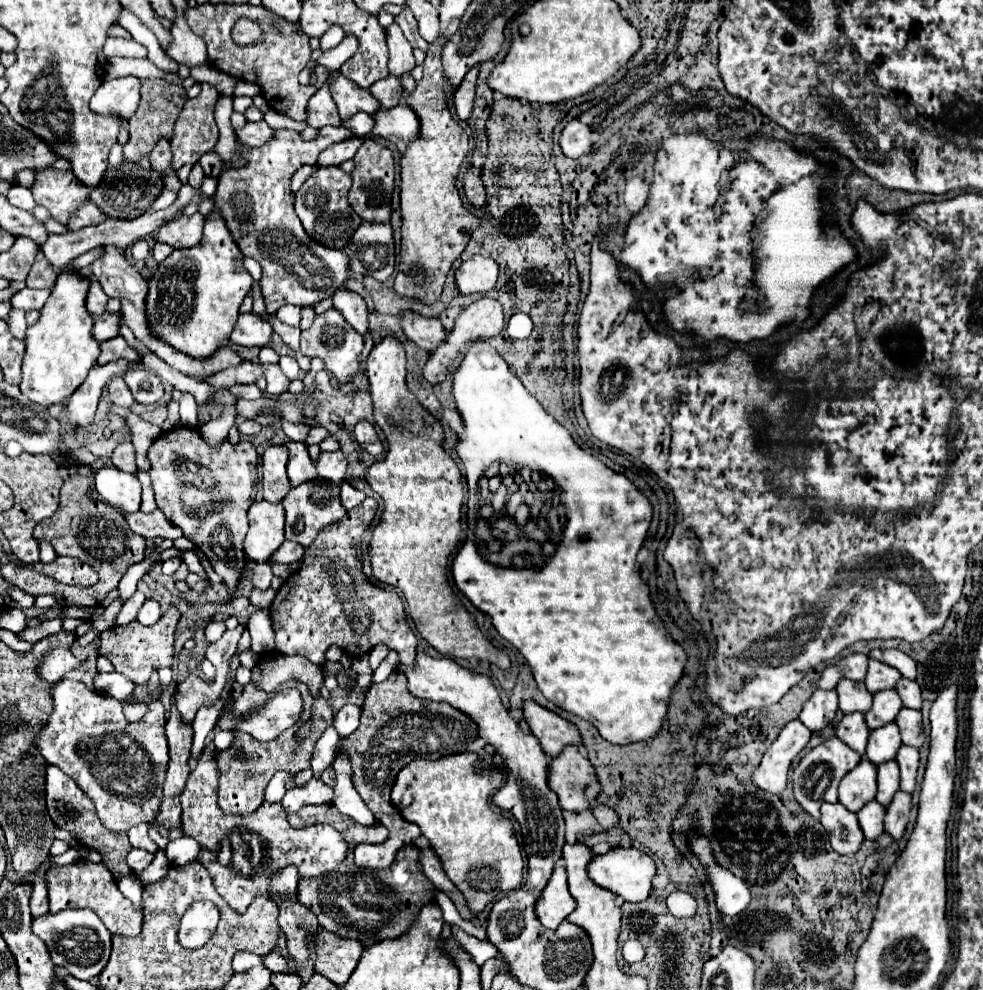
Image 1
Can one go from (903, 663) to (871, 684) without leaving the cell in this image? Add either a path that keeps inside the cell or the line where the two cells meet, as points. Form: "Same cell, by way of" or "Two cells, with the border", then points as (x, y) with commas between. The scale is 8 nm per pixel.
Two cells, with the border (869, 659), (878, 660), (878, 662), (883, 662), (888, 666), (892, 666), (892, 668), (896, 668), (896, 670), (900, 672), (900, 674), (903, 677)

